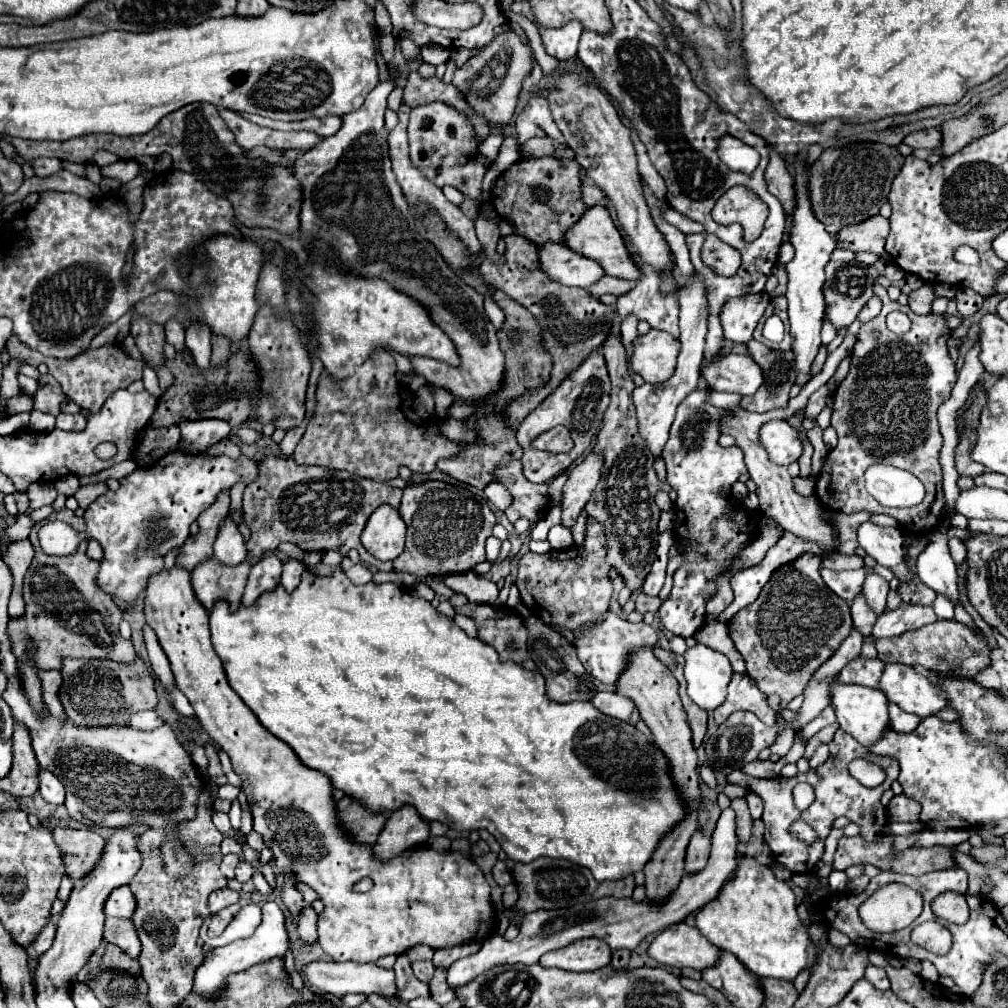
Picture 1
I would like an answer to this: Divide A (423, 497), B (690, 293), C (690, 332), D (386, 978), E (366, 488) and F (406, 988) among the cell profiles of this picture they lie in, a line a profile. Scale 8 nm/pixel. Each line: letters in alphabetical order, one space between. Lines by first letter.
A
B C
D
E
F

